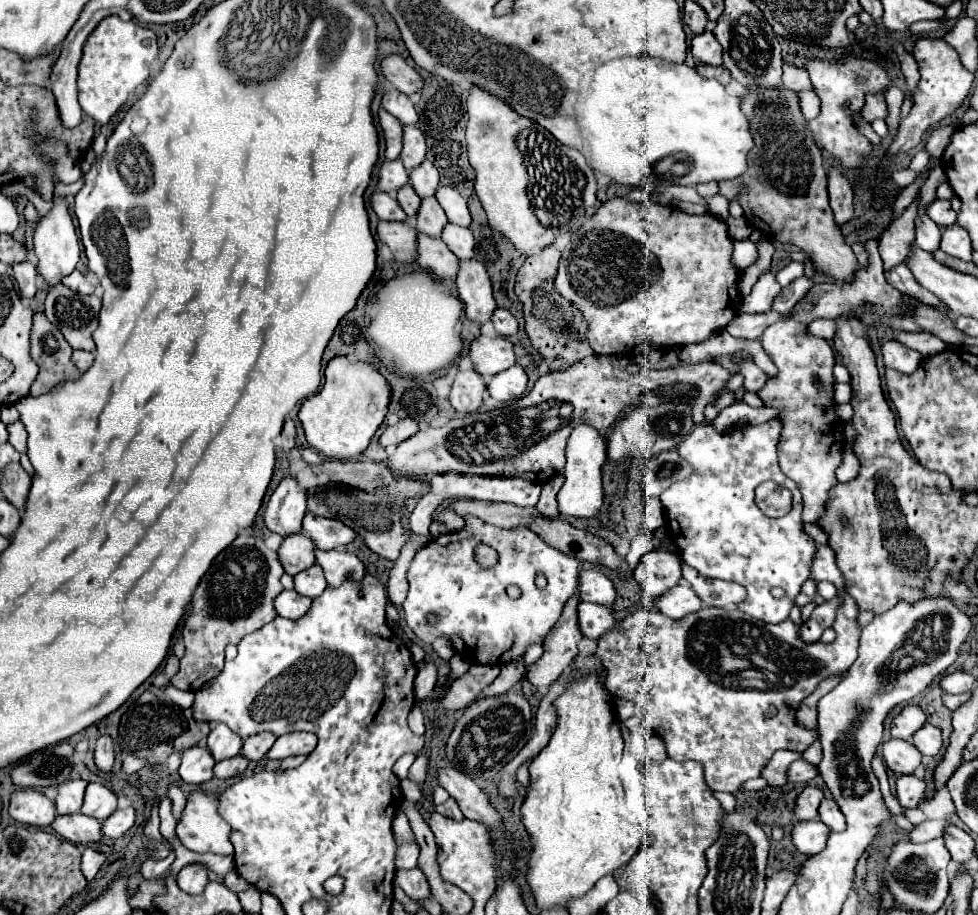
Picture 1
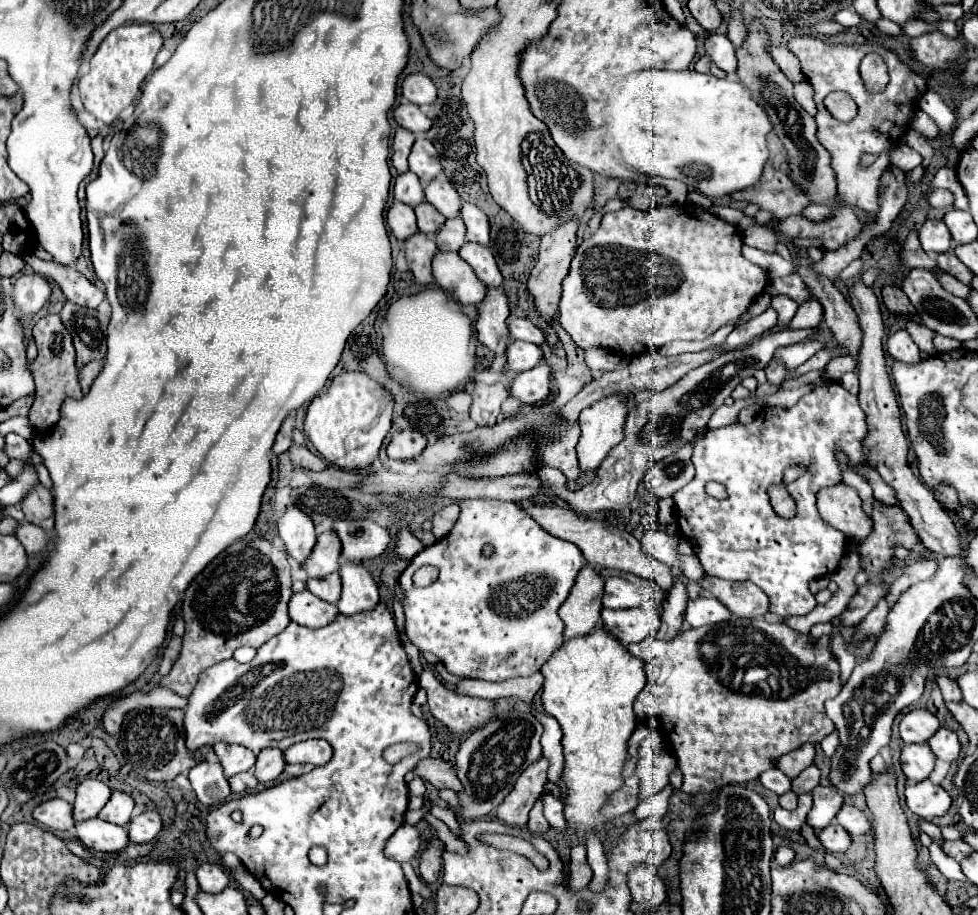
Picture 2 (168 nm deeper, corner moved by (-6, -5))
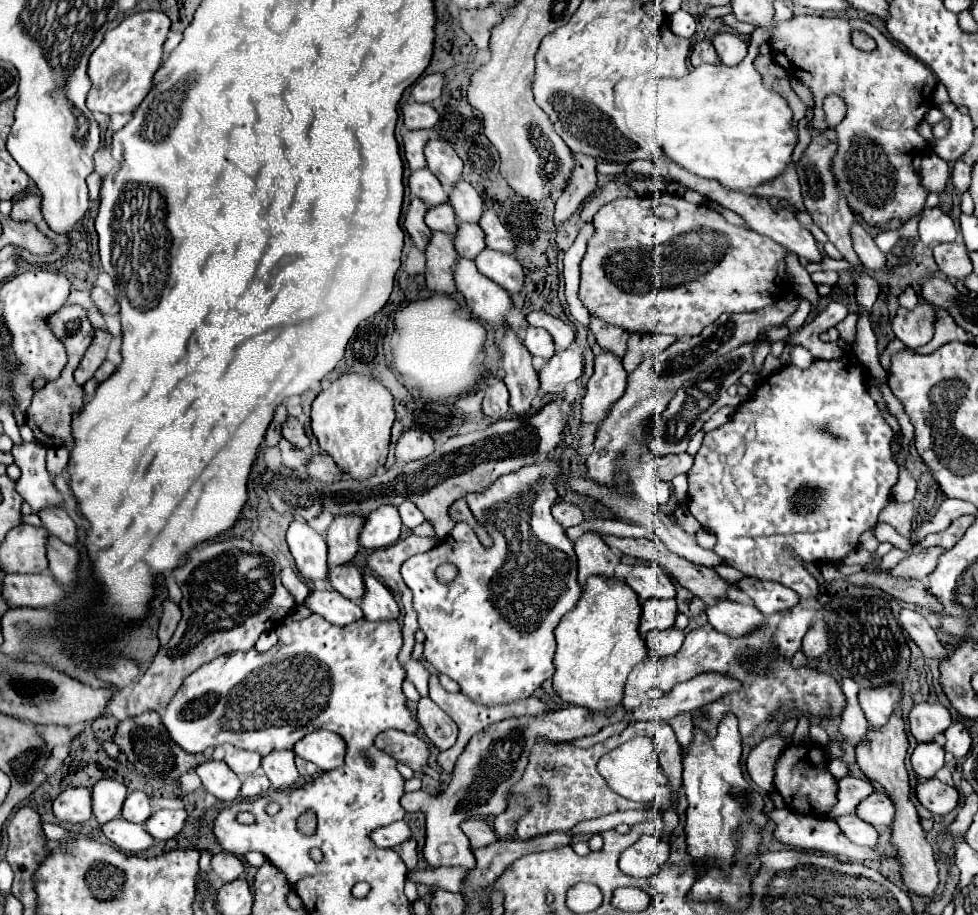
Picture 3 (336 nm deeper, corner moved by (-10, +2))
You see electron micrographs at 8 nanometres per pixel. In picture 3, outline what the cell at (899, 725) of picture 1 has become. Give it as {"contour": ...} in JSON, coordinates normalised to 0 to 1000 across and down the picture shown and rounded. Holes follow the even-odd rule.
{"contour":[[[938,769],[929,780],[929,798],[938,811],[954,811],[972,793],[972,780],[964,769]]]}

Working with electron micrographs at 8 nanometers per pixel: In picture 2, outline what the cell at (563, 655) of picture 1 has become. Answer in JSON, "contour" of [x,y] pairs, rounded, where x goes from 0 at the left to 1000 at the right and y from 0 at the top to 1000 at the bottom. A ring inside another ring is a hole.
{"contour":[[[596,620],[588,635],[588,642],[580,657],[572,666],[572,674],[578,681],[576,701],[596,696],[612,681],[617,650],[617,633],[604,620]]]}

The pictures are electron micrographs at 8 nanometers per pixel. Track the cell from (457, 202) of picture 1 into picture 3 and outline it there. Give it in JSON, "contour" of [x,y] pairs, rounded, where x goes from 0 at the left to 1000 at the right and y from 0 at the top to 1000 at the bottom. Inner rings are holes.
{"contour":[[[502,227],[494,232],[490,247],[496,254],[496,262],[498,262],[500,271],[504,271],[508,275],[516,275],[516,278],[527,275],[527,262],[522,258],[522,254],[512,245],[510,236]]]}

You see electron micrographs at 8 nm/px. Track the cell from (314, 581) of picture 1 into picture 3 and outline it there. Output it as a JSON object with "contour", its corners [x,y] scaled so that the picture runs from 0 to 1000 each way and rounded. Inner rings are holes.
{"contour":[[[349,616],[336,623],[336,640],[343,643],[347,649],[361,658],[369,658],[371,654],[371,627],[363,616]]]}

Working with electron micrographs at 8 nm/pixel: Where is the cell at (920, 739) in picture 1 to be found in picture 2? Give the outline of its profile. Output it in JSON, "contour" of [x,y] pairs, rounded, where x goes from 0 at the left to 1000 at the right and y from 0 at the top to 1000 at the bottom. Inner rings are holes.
{"contour":[[[960,795],[960,799],[948,810],[952,821],[956,823],[958,830],[964,830],[968,834],[976,832],[981,827],[981,808],[974,799],[970,799],[968,795]]]}

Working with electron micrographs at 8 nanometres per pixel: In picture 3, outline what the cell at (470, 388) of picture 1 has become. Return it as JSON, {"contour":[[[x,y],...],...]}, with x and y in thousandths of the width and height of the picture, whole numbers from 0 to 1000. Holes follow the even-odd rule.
{"contour":[[[504,415],[498,422],[496,435],[494,435],[494,452],[506,459],[516,457],[520,452],[520,428],[514,415]]]}

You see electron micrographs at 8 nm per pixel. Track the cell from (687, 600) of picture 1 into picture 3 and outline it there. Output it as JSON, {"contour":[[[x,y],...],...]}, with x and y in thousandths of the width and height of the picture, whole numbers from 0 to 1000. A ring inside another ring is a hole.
{"contour":[[[733,656],[733,660],[725,662],[721,669],[725,682],[743,695],[764,695],[764,691],[772,691],[772,686],[784,682],[784,675],[772,662],[747,656]]]}

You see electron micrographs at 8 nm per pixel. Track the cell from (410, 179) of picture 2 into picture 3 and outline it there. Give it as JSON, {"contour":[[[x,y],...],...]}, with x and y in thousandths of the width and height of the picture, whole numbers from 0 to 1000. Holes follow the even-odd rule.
{"contour":[[[430,184],[430,186],[420,190],[420,195],[418,195],[418,208],[420,208],[422,214],[430,216],[441,227],[447,225],[447,223],[459,221],[457,208],[451,203],[451,199],[437,184]]]}

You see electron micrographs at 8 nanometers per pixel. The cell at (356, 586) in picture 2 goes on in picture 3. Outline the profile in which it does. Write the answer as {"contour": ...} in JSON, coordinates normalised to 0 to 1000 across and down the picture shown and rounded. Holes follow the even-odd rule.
{"contour":[[[373,627],[371,634],[373,634],[373,651],[369,656],[369,664],[373,669],[373,675],[379,680],[406,678],[410,667],[398,643],[379,627]]]}

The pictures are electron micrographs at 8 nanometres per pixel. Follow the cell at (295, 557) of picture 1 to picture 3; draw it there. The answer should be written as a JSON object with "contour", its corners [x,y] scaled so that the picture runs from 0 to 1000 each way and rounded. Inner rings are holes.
{"contour":[[[347,564],[336,575],[332,590],[336,597],[336,616],[355,616],[367,601],[367,581],[373,573],[371,564]]]}

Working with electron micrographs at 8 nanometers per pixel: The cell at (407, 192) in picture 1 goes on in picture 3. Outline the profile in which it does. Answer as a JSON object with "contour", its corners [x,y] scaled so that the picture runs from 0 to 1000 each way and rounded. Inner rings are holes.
{"contour":[[[449,223],[449,225],[443,225],[437,236],[435,236],[435,243],[441,251],[449,251],[449,254],[455,254],[455,256],[461,256],[465,258],[467,254],[467,243],[465,243],[465,232],[461,227],[461,223]]]}

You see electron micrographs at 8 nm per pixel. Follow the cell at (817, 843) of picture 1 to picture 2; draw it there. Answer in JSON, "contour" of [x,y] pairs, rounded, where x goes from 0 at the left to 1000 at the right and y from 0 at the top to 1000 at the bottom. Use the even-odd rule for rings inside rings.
{"contour":[[[850,899],[848,904],[844,904],[842,908],[835,910],[839,923],[848,930],[848,932],[864,932],[870,923],[870,915],[866,908],[862,908],[860,902]]]}

